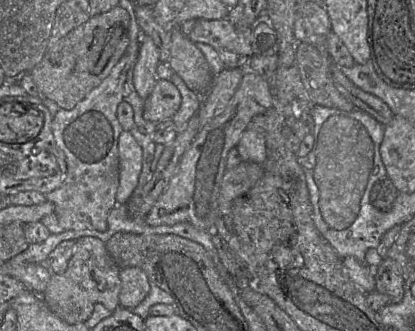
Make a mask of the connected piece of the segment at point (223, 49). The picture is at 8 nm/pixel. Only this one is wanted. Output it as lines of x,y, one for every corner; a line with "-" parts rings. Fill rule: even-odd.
227,18
218,20
196,19
188,35
193,43
212,46
226,69
246,68
253,51
252,28
237,28

